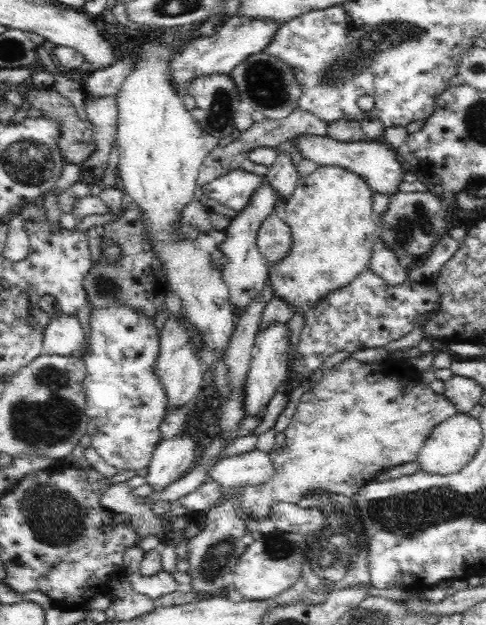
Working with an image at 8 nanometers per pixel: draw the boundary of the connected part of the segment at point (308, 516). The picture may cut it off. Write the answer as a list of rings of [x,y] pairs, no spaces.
[[[275,503],[269,513],[277,530],[308,534],[325,525],[324,516],[315,508],[302,509],[298,504]]]

